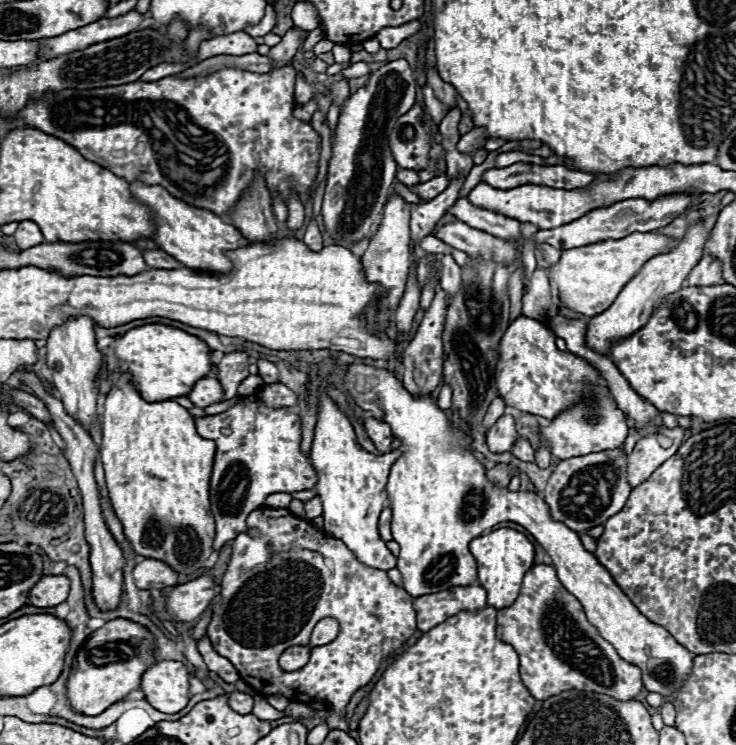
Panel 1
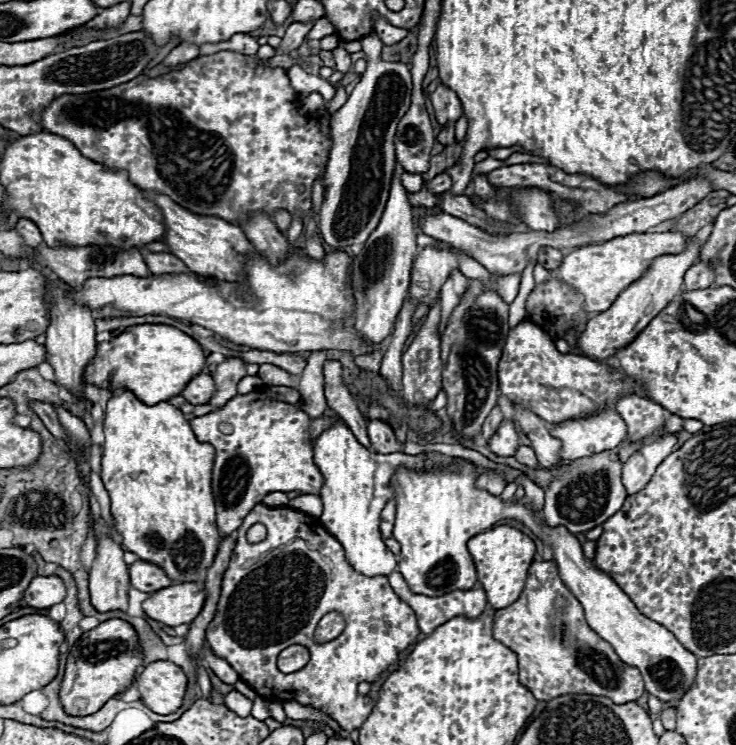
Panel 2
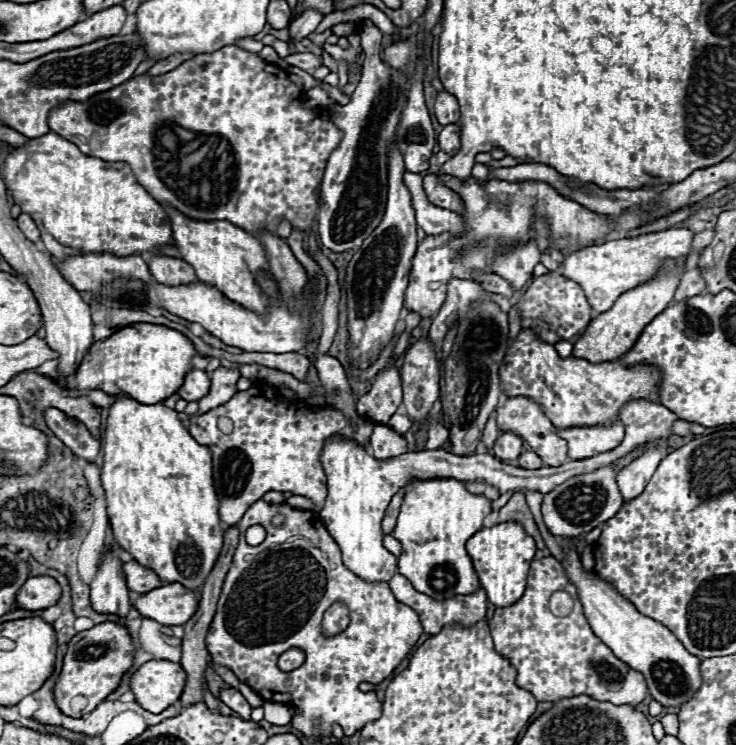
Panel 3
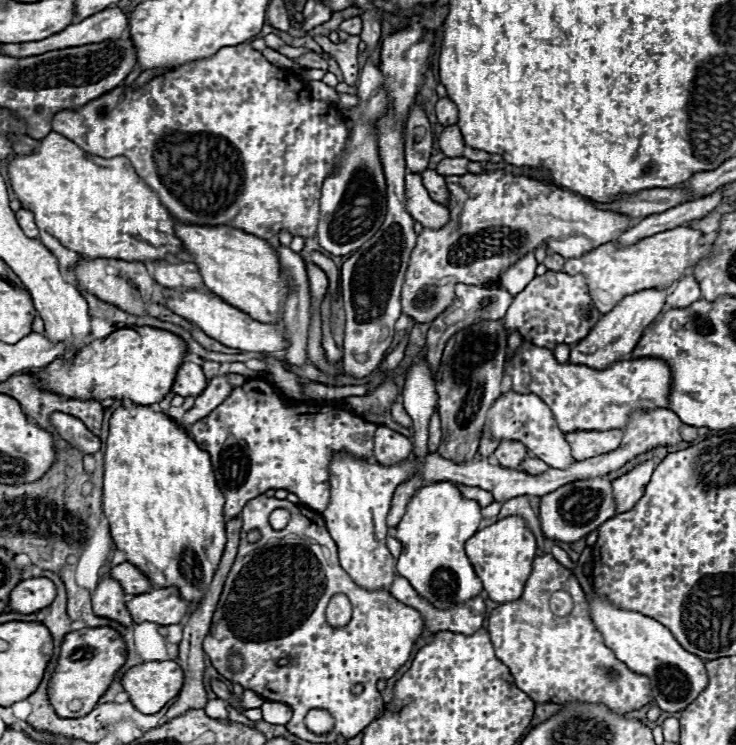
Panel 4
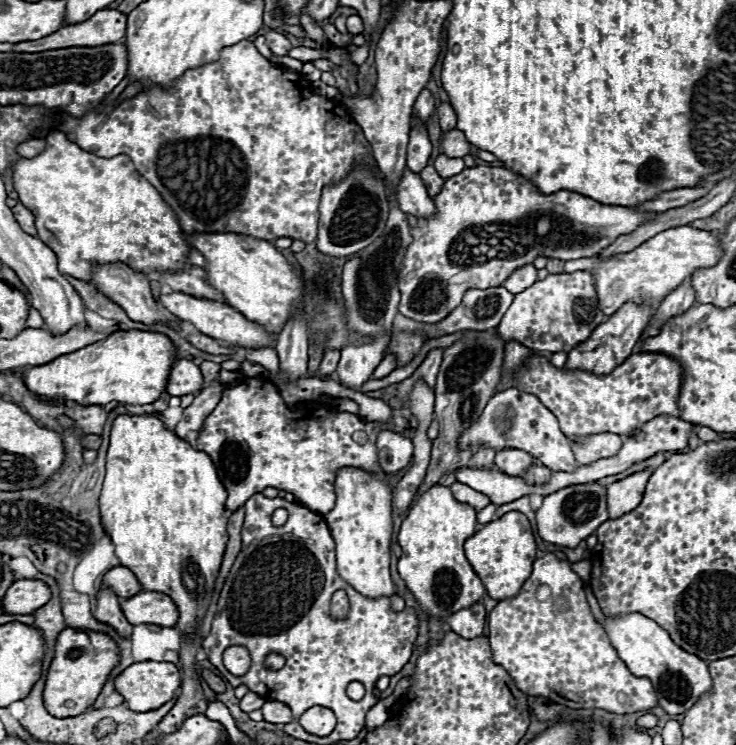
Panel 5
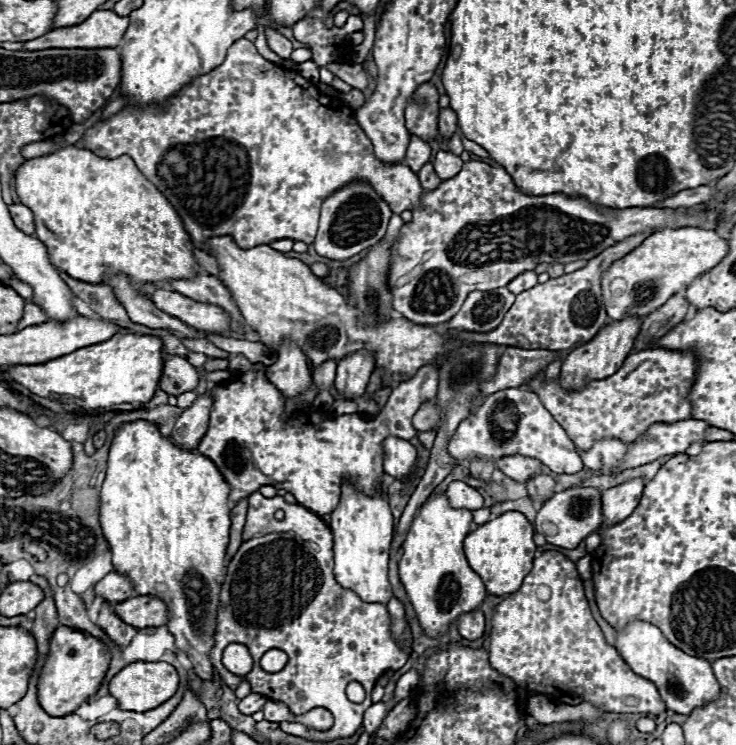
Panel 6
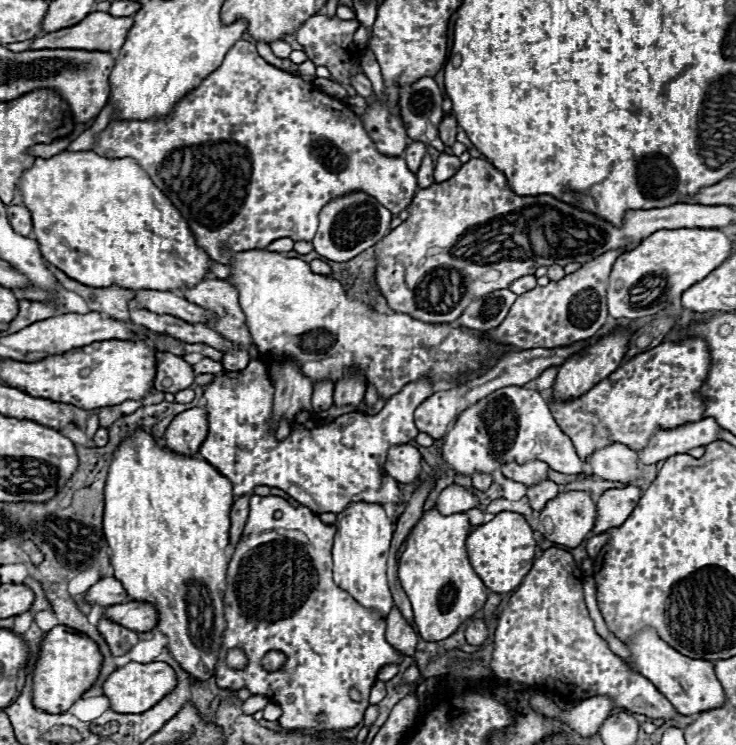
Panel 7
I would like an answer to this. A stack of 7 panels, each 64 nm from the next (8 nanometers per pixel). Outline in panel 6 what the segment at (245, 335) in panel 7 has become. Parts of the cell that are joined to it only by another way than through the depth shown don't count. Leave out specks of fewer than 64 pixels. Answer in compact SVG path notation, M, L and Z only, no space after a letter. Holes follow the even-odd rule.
M200 270L196 276L188 278L188 280L176 280L176 282L170 282L172 290L174 292L180 292L182 296L188 296L192 300L198 300L198 302L208 302L208 304L216 304L220 308L224 308L226 312L232 314L232 320L234 320L234 328L242 326L242 314L240 310L236 308L230 292L222 286L222 282L214 276L210 276L208 272Z

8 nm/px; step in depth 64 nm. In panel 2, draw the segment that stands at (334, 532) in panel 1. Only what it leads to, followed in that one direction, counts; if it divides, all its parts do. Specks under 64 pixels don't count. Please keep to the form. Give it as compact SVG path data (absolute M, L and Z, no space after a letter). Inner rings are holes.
M338 420L328 430L324 430L314 444L314 462L320 466L324 484L320 496L324 502L324 512L320 516L322 526L340 540L346 550L348 562L366 576L388 576L396 570L396 556L386 548L380 536L380 512L392 498L390 478L400 464L408 468L432 468L436 464L450 462L450 456L430 452L426 456L408 456L404 452L392 454L372 454L368 452L350 432L348 424Z

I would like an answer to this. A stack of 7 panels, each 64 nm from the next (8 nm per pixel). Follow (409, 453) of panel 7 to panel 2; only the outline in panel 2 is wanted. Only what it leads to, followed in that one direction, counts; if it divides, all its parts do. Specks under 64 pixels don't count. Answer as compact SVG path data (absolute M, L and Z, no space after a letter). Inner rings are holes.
M368 420L368 436L372 442L372 448L378 454L392 454L396 450L400 450L400 442L394 436L394 430L390 424L386 422L376 422L376 420Z

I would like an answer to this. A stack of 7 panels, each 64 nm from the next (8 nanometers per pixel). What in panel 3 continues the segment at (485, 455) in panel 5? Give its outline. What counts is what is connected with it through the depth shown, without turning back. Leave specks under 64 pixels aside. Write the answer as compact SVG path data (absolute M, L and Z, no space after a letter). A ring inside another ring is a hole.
M492 412L490 414L490 418L488 418L488 422L486 422L486 428L484 428L484 434L482 434L482 442L484 442L484 446L490 450L492 448L492 444L496 442L496 438L498 438L498 426L496 426L496 412Z

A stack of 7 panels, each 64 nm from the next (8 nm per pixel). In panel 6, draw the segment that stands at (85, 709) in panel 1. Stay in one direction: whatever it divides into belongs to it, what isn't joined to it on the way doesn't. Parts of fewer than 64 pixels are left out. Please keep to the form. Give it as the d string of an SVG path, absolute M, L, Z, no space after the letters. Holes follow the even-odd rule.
M60 626L50 640L50 652L48 660L42 668L40 680L38 680L38 702L48 710L52 716L64 716L74 714L82 704L90 700L92 694L98 692L104 674L110 666L110 650L106 650L106 644L98 638L92 638L92 634L84 634L82 630L72 630L68 626Z

